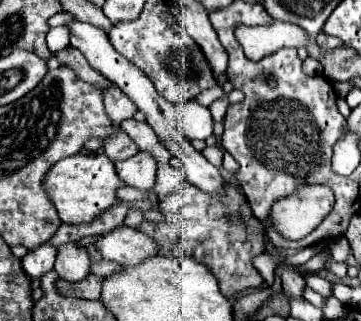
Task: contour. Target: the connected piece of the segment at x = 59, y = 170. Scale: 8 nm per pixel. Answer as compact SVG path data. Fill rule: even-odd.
M98 152L96 156L74 154L70 158L64 158L54 164L54 168L50 168L46 176L46 192L52 198L64 224L88 224L100 218L110 206L120 202L118 188L122 186L126 184L122 184L116 174L114 162L104 152Z

